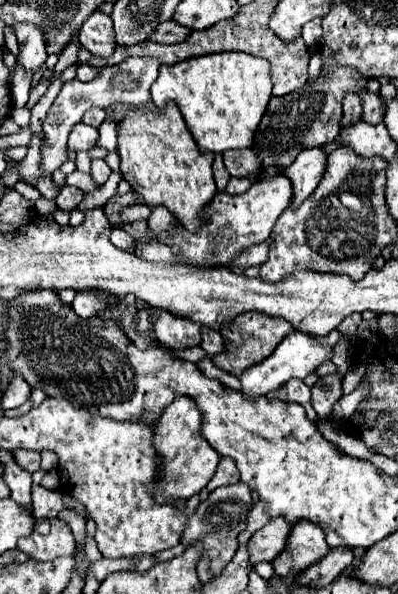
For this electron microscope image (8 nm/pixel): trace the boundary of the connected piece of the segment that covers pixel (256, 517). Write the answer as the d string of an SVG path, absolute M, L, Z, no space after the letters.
M257 503L253 509L251 509L251 513L249 513L249 519L247 519L247 527L239 533L239 545L247 545L247 541L251 539L251 535L255 533L255 531L259 531L263 525L267 525L267 521L269 521L269 517L267 517L267 511L263 509L263 503Z

